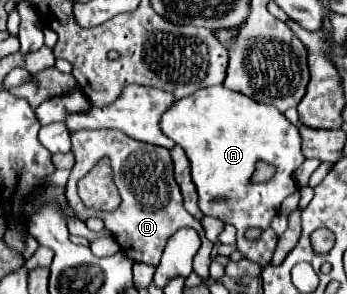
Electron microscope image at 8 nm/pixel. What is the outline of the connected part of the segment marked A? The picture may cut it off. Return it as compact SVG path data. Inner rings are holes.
M214 86L202 88L194 92L194 96L176 100L174 108L162 114L160 128L168 138L174 138L176 144L184 148L192 164L192 180L200 194L200 210L206 216L214 216L224 224L236 226L236 250L246 260L268 266L278 242L276 232L270 228L270 220L278 214L282 200L298 188L294 172L306 160L300 150L302 138L298 126L290 124L274 106L258 104L244 94ZM260 160L272 164L276 168L276 176L264 184L250 184L256 162ZM250 226L264 228L258 242L248 242L244 238L244 232Z

